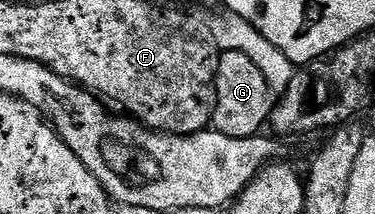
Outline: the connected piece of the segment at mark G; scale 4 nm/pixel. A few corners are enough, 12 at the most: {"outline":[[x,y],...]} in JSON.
{"outline":[[233,48],[213,66],[211,126],[253,137],[276,99],[261,68]]}

